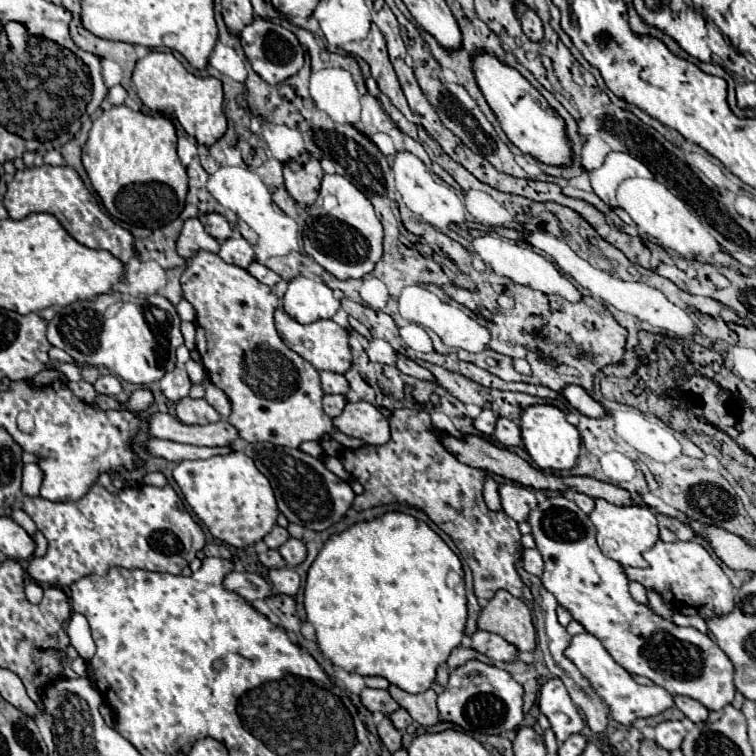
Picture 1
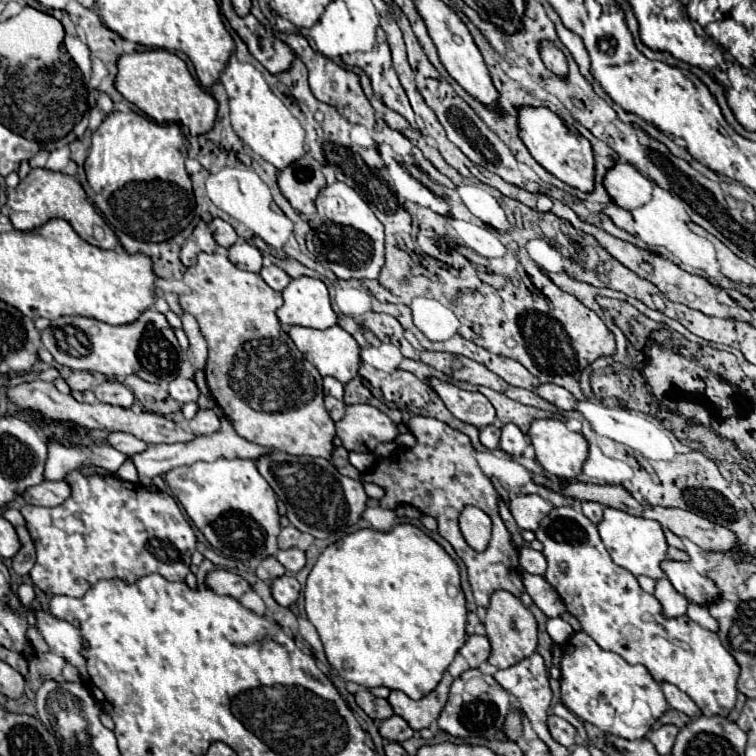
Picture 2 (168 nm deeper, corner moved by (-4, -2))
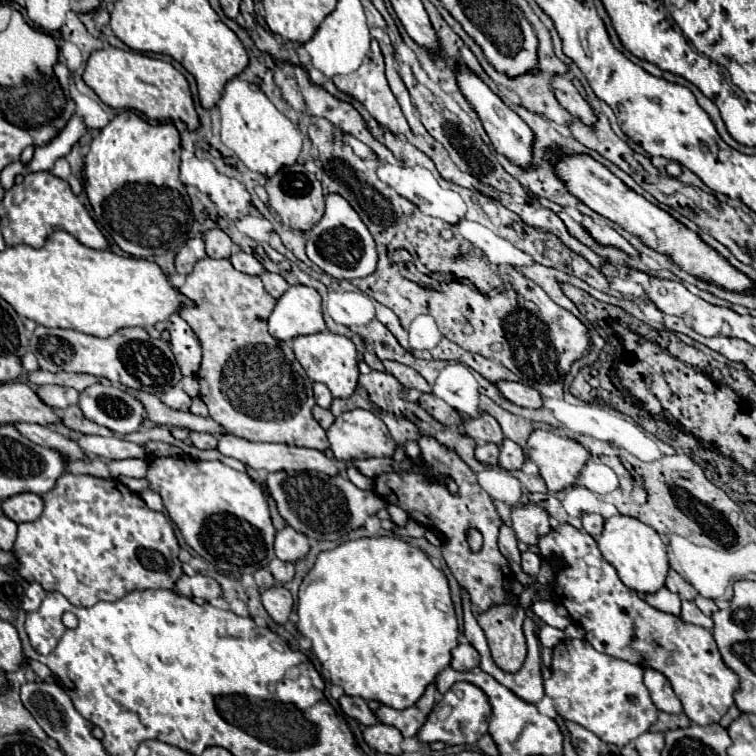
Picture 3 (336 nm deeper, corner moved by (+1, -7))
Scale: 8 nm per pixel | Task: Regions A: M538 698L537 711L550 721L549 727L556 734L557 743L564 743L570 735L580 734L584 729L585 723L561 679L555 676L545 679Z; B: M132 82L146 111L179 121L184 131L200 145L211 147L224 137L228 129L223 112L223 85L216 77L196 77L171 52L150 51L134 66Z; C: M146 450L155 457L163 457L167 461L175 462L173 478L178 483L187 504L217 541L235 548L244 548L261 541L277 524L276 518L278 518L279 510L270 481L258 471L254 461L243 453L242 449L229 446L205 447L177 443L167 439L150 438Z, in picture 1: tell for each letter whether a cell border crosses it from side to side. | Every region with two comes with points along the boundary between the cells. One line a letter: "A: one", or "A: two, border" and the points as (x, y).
A: one
B: one
C: two, border (236, 449), (225, 454), (215, 454), (208, 458), (182, 460), (176, 465)

